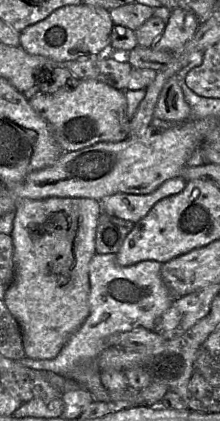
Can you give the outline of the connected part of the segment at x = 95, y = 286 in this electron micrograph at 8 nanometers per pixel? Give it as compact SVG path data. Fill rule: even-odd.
M95 254L89 263L89 306L90 313L81 327L68 339L62 350L52 359L32 359L27 356L16 360L19 364L38 371L51 371L67 375L77 365L92 363L108 346L108 337L119 332L127 332L142 327L154 331L158 319L169 309L176 299L165 285L161 277L161 262L147 260L129 266L120 266L116 262L116 254Z

